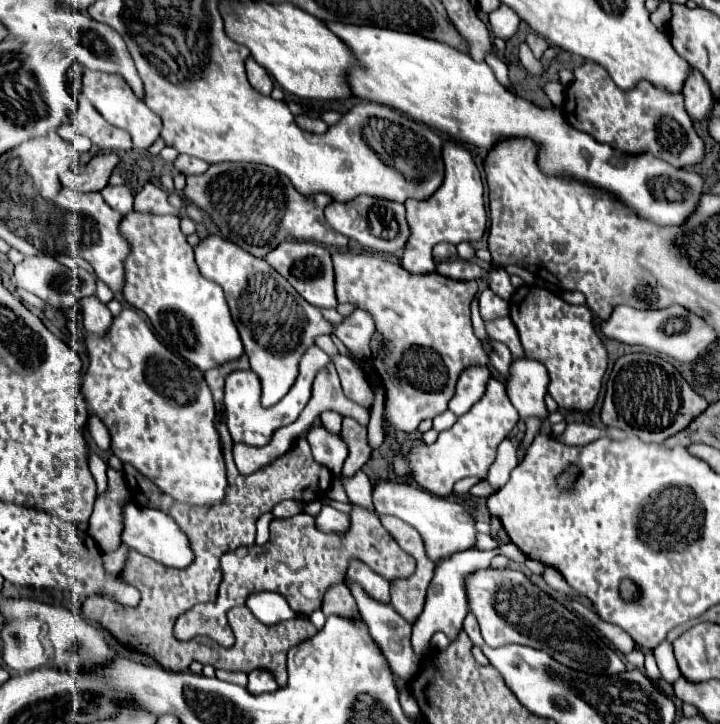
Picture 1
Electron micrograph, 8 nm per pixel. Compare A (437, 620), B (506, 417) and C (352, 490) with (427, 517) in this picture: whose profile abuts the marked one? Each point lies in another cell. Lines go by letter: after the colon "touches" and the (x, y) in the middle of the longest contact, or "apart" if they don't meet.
A: touches (454, 553)
B: touches (434, 493)
C: touches (372, 500)

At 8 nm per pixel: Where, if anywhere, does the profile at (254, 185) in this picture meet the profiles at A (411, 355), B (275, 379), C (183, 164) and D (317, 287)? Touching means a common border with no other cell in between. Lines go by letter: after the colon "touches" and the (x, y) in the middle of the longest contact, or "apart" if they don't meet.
A: touches (340, 249)
B: touches (240, 246)
C: touches (199, 173)
D: touches (298, 240)

